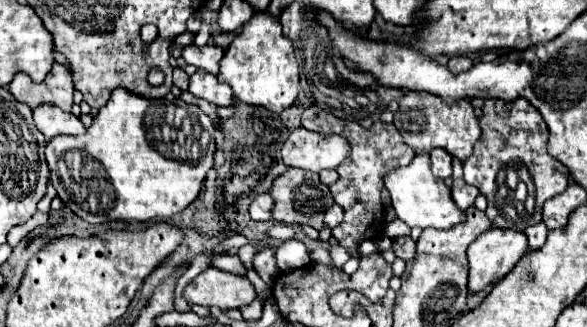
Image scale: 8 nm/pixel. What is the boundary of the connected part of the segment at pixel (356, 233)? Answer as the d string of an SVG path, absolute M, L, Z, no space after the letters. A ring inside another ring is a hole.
M310 106L304 110L302 126L322 136L338 134L346 138L350 144L350 154L336 168L340 178L334 184L330 184L334 202L344 208L344 222L332 230L332 236L338 240L340 246L344 246L350 252L352 258L358 258L358 244L362 240L380 240L384 236L386 220L384 206L380 200L380 192L384 190L384 178L392 170L408 166L414 158L414 150L410 150L410 146L402 142L402 136L394 128L394 124L384 124L382 120L378 120L370 128L362 128L356 122L342 122L340 118L334 118L328 110L322 110L318 106Z

